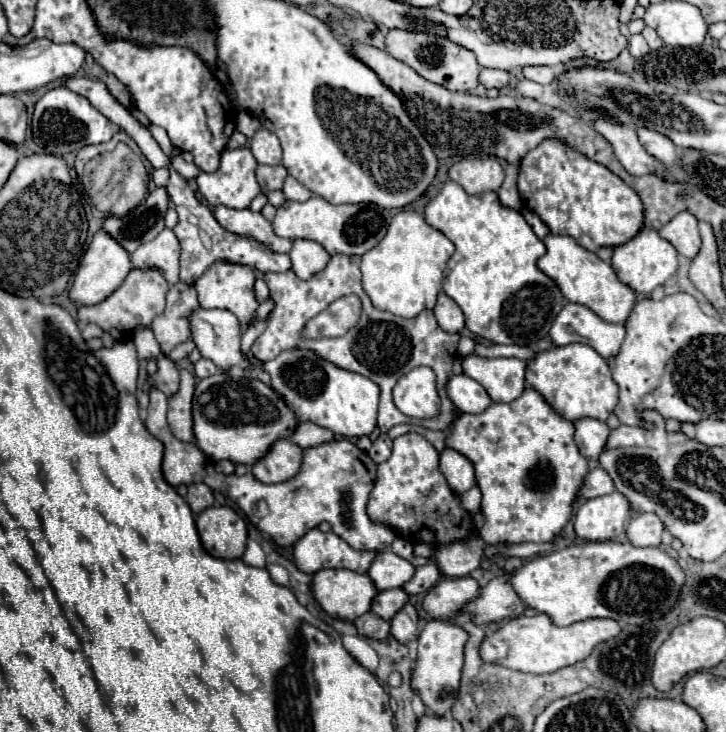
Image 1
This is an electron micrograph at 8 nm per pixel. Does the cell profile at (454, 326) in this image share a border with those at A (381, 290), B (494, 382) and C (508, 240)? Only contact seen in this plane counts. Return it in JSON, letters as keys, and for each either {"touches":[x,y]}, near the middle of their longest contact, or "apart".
{"A":{"touches":[436,300]},"B":"apart","C":{"touches":[456,304]}}

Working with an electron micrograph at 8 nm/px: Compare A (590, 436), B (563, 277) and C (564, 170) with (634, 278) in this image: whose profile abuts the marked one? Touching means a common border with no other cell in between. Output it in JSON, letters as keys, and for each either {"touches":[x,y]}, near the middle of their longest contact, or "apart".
{"A":"apart","B":{"touches":[619,278]},"C":{"touches":[631,238]}}

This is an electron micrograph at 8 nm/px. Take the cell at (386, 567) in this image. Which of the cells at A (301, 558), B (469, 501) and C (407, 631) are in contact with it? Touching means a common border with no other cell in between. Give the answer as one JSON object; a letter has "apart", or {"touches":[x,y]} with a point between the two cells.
{"A":{"touches":[371,562]},"B":"apart","C":"apart"}

